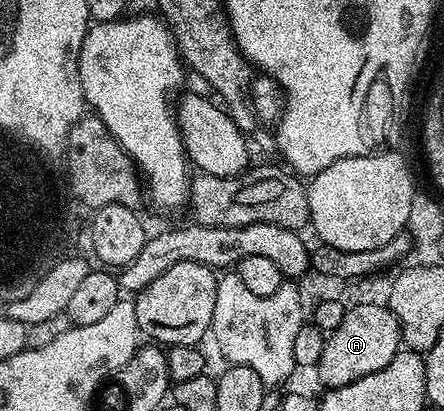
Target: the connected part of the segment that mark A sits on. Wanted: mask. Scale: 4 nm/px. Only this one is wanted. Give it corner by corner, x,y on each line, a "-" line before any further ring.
352,303
344,311
341,318
341,326
337,326
337,330
330,332
327,336
325,346
321,350
317,373
319,372
320,382
327,388
340,388
357,378
365,378
365,374
373,374
377,370
389,366
389,362
393,362
393,358
401,351
399,323
394,314
391,313
390,308
384,306
382,303
379,303
380,305
354,304

